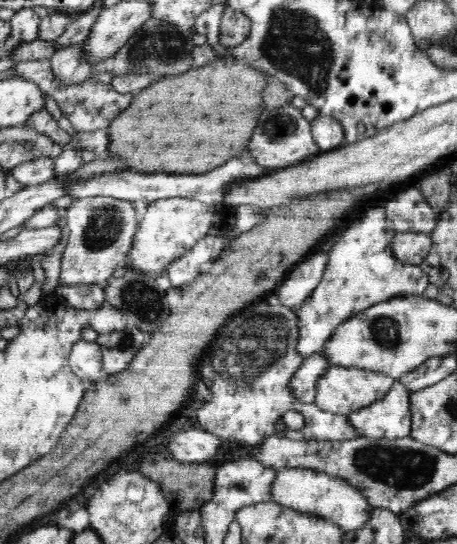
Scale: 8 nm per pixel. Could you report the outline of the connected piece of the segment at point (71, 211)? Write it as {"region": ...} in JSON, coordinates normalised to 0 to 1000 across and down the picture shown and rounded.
{"region":[[[210,360],[164,366],[142,382],[147,419],[153,423],[149,443],[133,474],[133,500],[129,522],[214,522],[228,526],[243,504],[271,482],[284,454],[291,454],[291,438],[309,403],[287,371],[245,364],[241,360]]]}

